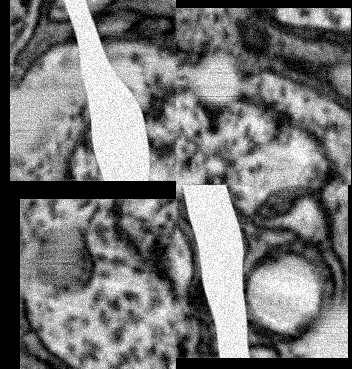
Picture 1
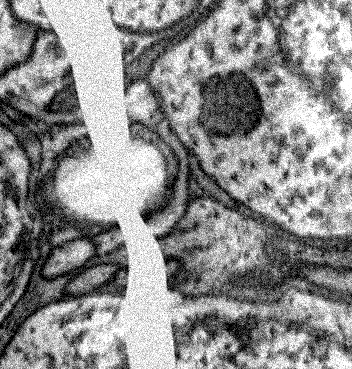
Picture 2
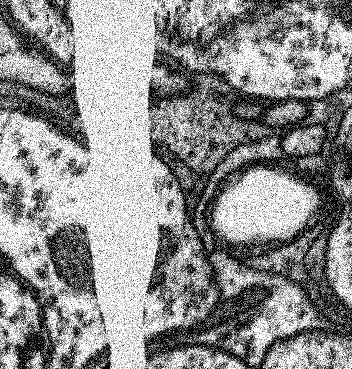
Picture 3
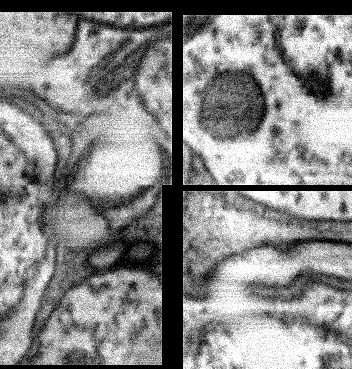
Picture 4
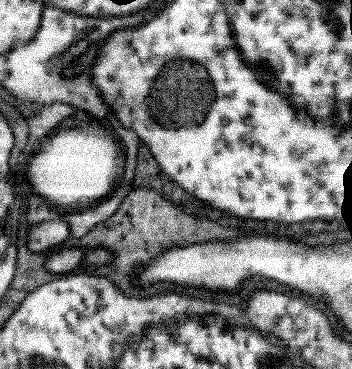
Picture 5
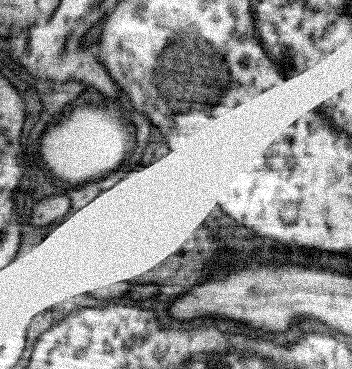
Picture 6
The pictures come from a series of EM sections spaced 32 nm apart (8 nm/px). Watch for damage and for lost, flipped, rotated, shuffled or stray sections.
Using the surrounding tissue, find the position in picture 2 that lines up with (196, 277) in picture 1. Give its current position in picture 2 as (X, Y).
(36, 171)

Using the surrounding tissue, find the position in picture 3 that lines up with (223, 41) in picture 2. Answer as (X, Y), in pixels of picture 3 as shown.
(89, 323)

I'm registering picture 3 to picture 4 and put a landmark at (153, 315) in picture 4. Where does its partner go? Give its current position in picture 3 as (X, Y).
(242, 46)

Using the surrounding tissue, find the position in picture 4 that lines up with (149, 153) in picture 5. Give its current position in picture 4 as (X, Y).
(200, 166)

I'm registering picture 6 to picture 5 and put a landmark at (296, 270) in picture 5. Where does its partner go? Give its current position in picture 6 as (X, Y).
(342, 309)

